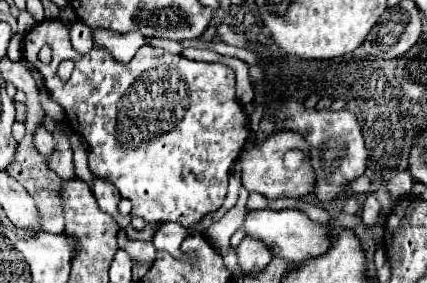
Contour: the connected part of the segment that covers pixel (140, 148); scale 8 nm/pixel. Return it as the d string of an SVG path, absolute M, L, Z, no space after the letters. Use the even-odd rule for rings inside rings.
M45 19L43 23L37 23L31 31L27 31L25 37L23 37L23 55L25 55L25 59L43 75L47 93L51 95L51 99L53 99L55 103L59 103L59 105L63 107L65 117L67 117L67 123L71 125L71 129L73 129L75 133L79 133L79 135L85 139L87 147L89 147L89 169L91 169L91 173L93 173L95 177L103 179L103 181L113 183L113 185L119 189L121 197L125 197L125 199L129 199L129 201L133 203L131 215L141 217L141 219L145 219L147 223L177 221L177 223L181 223L181 225L185 225L185 227L191 227L191 225L199 223L207 213L213 213L213 211L217 211L217 209L223 205L225 195L227 195L227 179L229 179L229 175L231 175L231 167L233 167L233 163L239 159L239 155L241 155L241 151L243 151L243 147L245 147L245 141L247 141L247 137L249 137L249 133L251 133L251 129L249 129L249 117L247 117L245 109L239 105L239 101L237 101L237 97L235 97L235 73L233 73L233 69L229 69L229 67L225 67L225 65L221 65L221 63L189 61L189 59L185 59L183 55L171 55L169 51L151 47L151 45L141 47L141 49L137 51L137 55L135 55L129 63L115 61L115 59L111 57L111 53L109 53L107 49L101 49L99 45L93 45L93 49L91 49L89 53L83 53L83 55L81 55L81 53L77 53L77 51L71 47L69 25L63 23L63 21L59 21L59 19ZM45 43L51 45L51 49L53 49L51 63L41 63L39 57L37 57L37 55L39 55L39 49L41 49ZM67 59L71 59L71 61L75 63L75 67L73 67L71 77L69 77L67 81L63 81L63 79L57 75L57 67L59 67L61 61L67 61Z

